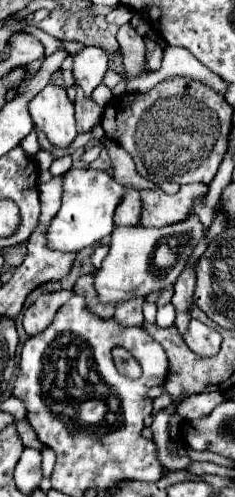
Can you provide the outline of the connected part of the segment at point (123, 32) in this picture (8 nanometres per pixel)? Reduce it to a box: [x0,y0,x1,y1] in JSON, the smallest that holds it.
[118,25,144,79]

